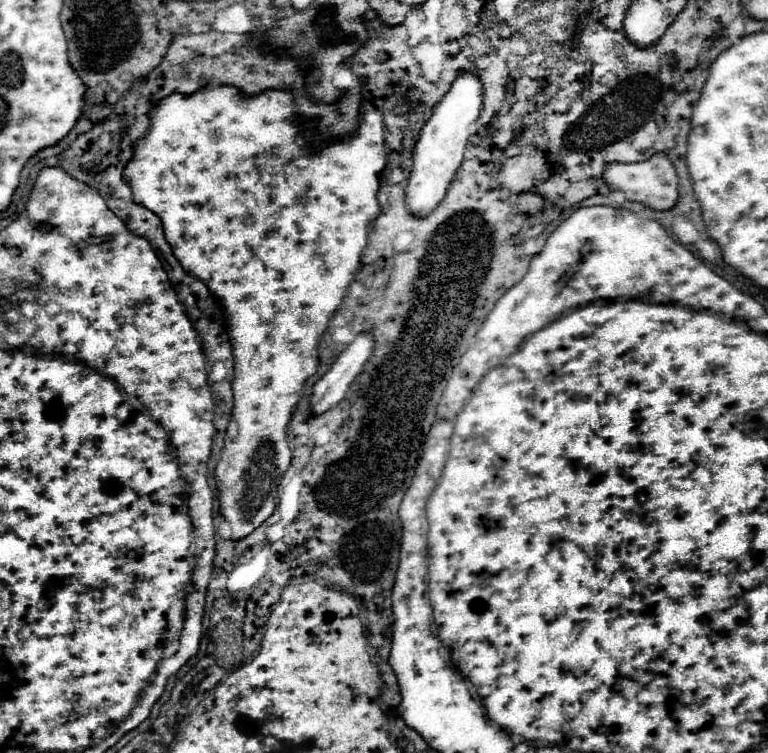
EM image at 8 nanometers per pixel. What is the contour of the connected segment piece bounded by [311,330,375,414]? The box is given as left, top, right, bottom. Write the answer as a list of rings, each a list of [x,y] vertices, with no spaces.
[[[365,330],[355,336],[355,340],[337,356],[335,364],[315,382],[311,394],[311,408],[315,414],[327,412],[337,406],[351,382],[363,372],[363,364],[373,356],[373,332]]]

